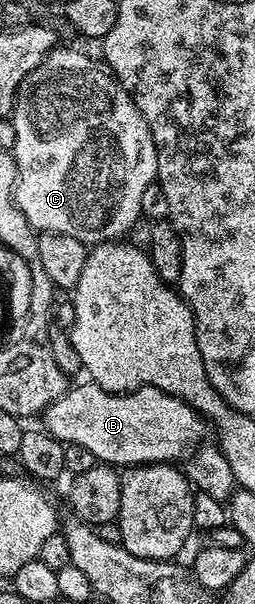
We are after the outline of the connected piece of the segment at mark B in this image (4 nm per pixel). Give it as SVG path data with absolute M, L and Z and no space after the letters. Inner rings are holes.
M84 381L81 387L69 386L68 391L62 397L58 397L58 401L54 401L43 411L43 419L43 430L52 434L60 443L82 445L85 449L90 449L90 453L94 453L97 461L115 465L120 469L139 467L142 463L175 464L191 456L192 452L201 446L203 439L200 438L204 435L204 427L206 431L205 420L193 407L172 395L167 395L157 387L142 387L139 391L131 393L117 393L102 389L91 381Z

